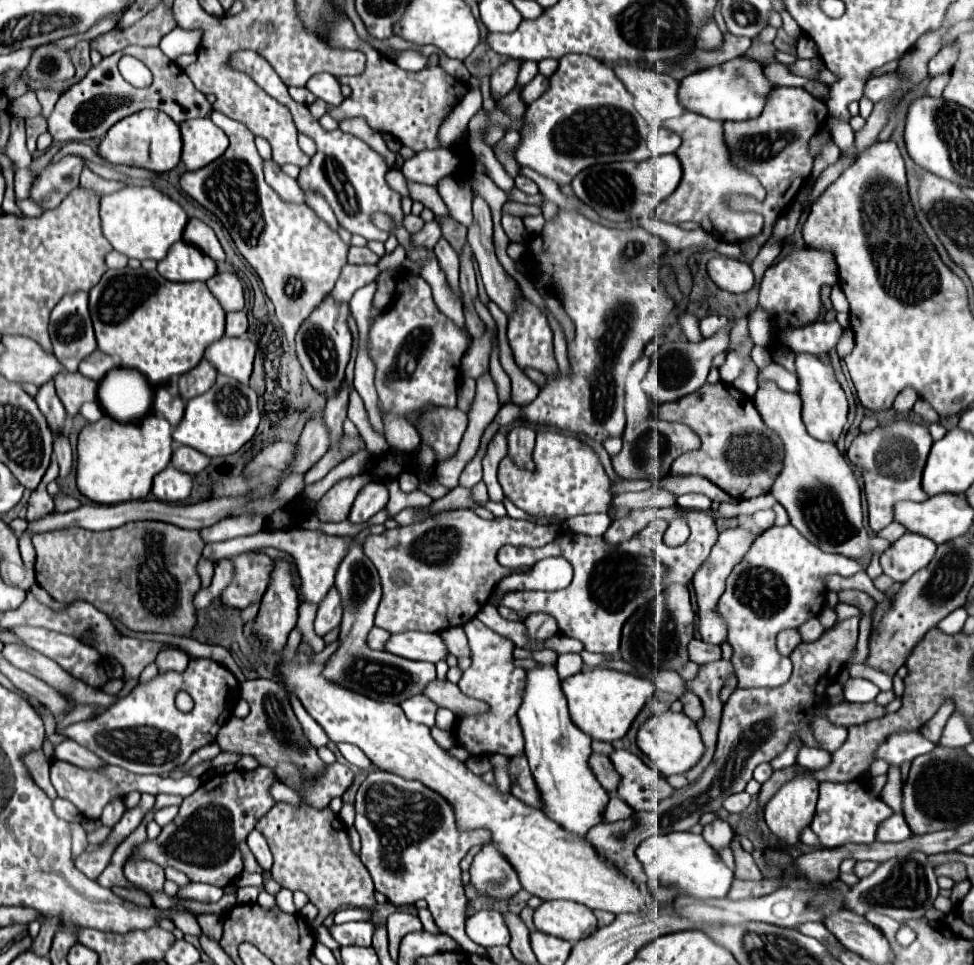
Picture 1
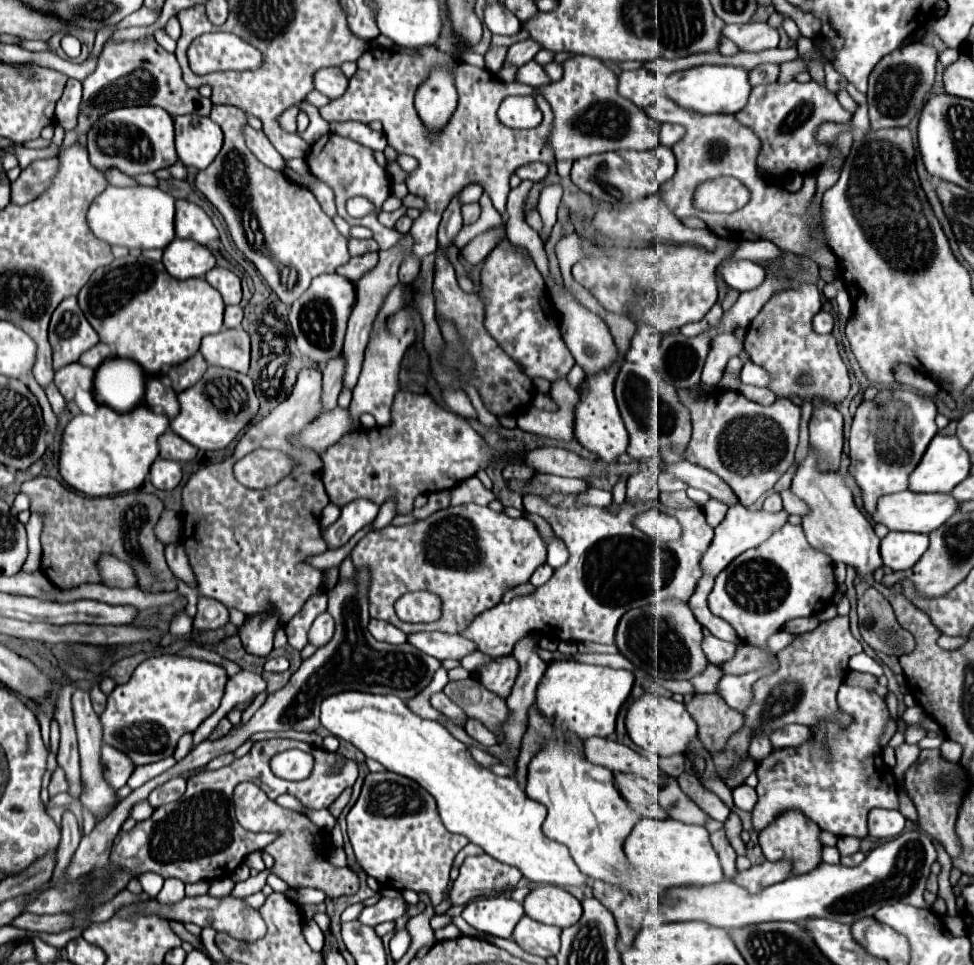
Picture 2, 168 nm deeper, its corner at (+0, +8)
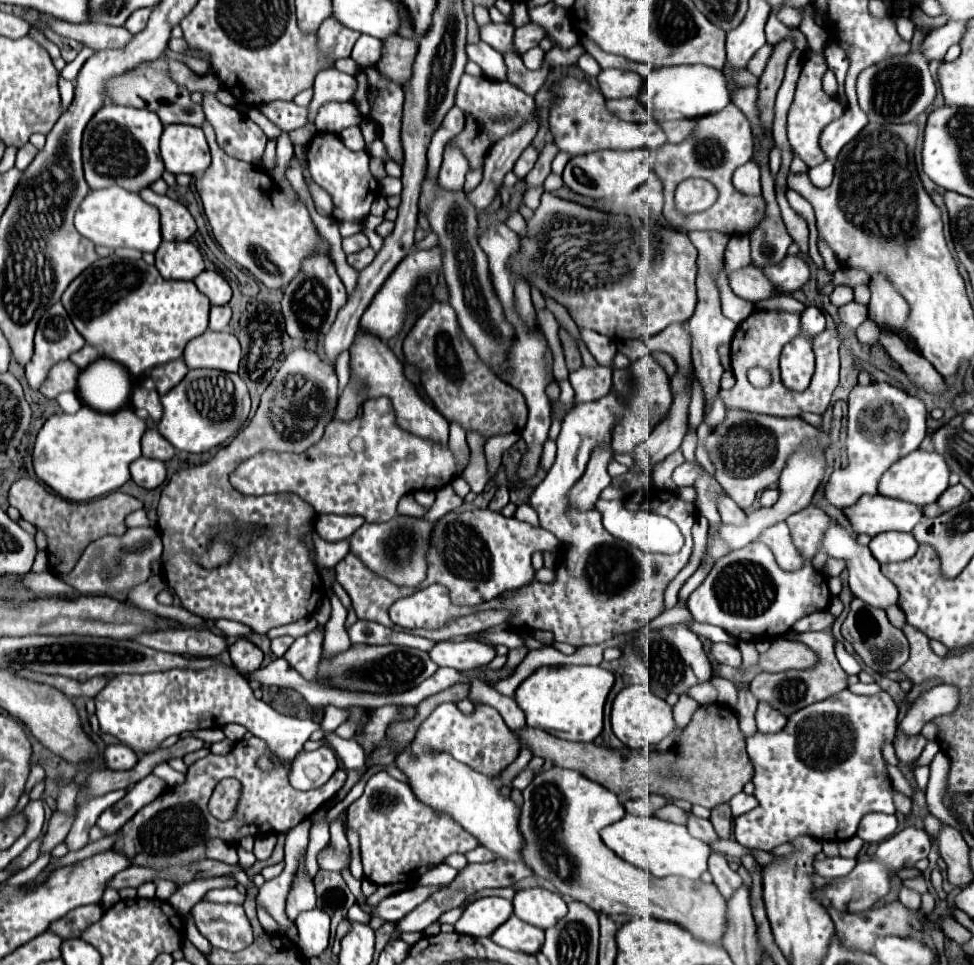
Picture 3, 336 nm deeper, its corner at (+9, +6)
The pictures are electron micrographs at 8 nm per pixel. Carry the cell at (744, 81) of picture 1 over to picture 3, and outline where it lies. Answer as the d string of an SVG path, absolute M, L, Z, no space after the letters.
M677 65L653 69L651 75L645 79L643 91L641 95L637 95L637 99L653 115L655 121L697 119L707 113L721 111L727 103L731 103L727 79L719 69L707 65Z

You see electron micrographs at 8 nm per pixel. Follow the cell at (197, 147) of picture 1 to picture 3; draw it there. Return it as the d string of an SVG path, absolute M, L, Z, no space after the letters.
M167 125L163 129L161 157L165 171L173 175L203 173L203 169L211 163L203 131L191 125Z

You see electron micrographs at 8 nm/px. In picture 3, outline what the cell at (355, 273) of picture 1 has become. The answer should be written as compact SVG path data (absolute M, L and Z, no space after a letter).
M365 247L365 249L359 251L359 253L347 255L347 263L349 263L351 267L355 267L357 271L365 269L373 259L375 259L375 251L371 251L371 247Z

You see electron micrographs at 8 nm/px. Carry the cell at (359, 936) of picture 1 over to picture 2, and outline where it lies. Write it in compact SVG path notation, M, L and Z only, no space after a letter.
M382 897L376 905L364 907L362 913L358 915L358 921L362 925L376 927L378 923L384 923L384 921L396 921L398 917L404 915L404 911L406 911L406 903L402 899L386 899L386 897Z

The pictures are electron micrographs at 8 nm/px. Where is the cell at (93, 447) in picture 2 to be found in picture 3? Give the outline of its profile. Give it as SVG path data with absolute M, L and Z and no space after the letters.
M83 405L77 413L51 415L37 433L33 447L33 469L55 493L69 501L89 501L125 485L131 461L141 457L141 437L147 425L133 409L99 413Z

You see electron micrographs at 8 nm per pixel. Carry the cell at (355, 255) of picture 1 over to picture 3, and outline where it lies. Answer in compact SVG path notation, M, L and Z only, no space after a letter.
M355 233L355 235L347 237L347 239L343 239L343 251L345 251L347 255L357 253L357 251L365 249L367 245L369 245L369 239L367 239L367 235L363 235L363 233Z

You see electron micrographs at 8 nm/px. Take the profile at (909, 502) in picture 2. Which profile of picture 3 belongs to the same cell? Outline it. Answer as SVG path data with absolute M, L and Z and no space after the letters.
M863 495L855 507L847 507L843 513L857 535L867 533L869 537L883 531L909 533L923 517L921 507L883 495Z

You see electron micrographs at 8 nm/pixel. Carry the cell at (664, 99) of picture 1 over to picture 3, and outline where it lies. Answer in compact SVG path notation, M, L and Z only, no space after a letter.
M601 69L597 75L597 83L605 99L637 97L643 87L641 75L625 69Z

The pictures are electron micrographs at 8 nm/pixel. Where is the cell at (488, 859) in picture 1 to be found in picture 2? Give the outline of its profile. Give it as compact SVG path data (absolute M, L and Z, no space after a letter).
M488 853L472 855L464 859L458 879L448 891L448 897L452 905L466 905L476 897L492 897L512 891L520 879L520 871L496 861Z

